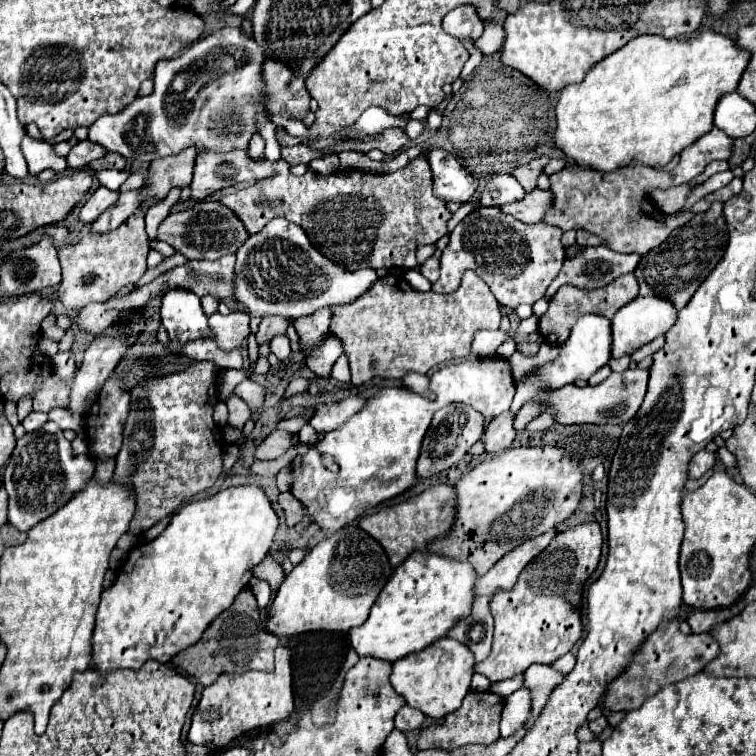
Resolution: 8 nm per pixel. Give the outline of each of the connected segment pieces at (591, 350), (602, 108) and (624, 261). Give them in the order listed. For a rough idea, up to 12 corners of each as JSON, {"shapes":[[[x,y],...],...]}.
{"shapes":[[[580,316],[552,364],[516,386],[518,414],[534,398],[588,380],[612,358],[612,322]],[[638,36],[562,90],[556,146],[666,166],[712,130],[750,52]],[[608,246],[566,258],[546,290],[550,300],[564,284],[602,288],[634,272],[638,254]]]}

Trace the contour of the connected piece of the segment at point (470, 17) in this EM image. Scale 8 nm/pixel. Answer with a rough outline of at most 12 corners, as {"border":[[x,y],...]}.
{"border":[[472,6],[444,16],[444,30],[454,38],[480,38],[484,22]]}

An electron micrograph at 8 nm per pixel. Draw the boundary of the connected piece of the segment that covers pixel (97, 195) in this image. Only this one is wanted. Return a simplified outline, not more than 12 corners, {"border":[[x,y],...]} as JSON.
{"border":[[106,186],[88,198],[80,210],[84,224],[94,222],[116,204],[120,192]]}

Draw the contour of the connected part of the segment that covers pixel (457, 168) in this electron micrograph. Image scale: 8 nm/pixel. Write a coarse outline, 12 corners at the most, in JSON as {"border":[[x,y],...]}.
{"border":[[446,150],[426,156],[434,196],[468,202],[478,180]]}

